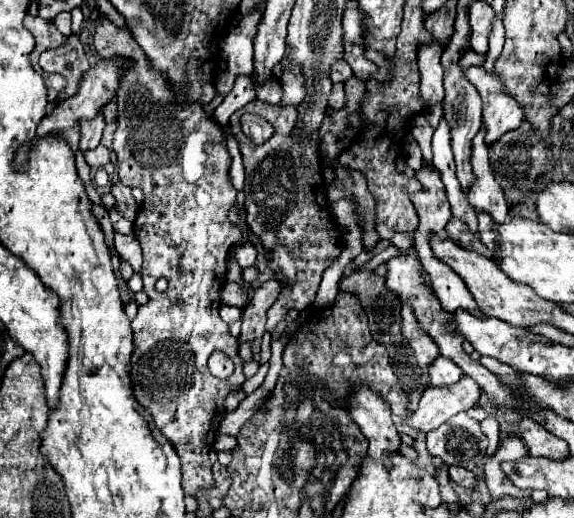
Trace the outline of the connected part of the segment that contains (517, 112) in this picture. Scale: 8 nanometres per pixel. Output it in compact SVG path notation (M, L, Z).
M471 65L467 67L465 75L479 89L479 95L483 99L483 123L487 127L487 145L497 141L503 133L521 125L525 109L519 105L517 99L511 99L495 71L487 71L483 65Z

